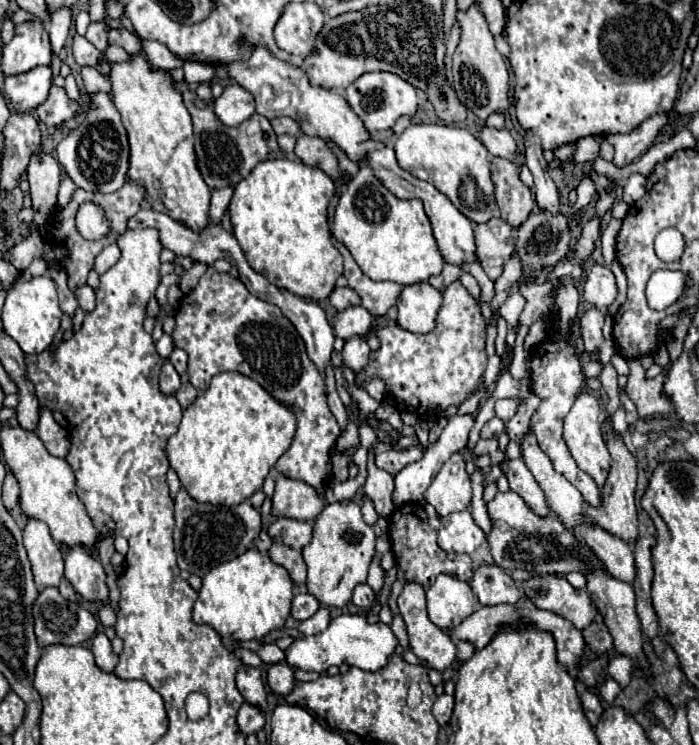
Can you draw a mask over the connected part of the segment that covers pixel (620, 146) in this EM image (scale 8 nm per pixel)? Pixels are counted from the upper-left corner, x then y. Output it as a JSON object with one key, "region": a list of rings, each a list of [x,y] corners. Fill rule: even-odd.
{"region":[[[667,114],[651,116],[639,128],[635,128],[631,134],[605,134],[605,140],[615,146],[615,166],[627,166],[633,162],[639,154],[643,154],[661,134],[661,128],[665,128],[669,122]]]}

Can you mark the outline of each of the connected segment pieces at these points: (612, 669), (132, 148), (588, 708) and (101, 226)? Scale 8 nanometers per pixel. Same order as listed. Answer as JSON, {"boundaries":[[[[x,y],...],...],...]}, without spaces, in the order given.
{"boundaries":[[[[616,655],[607,667],[607,674],[611,676],[623,689],[631,680],[631,670],[634,661],[626,656]]],[[[141,52],[131,54],[131,62],[127,64],[113,64],[111,84],[113,104],[121,114],[129,140],[127,182],[139,182],[145,188],[147,206],[167,212],[193,232],[203,232],[209,224],[211,188],[197,168],[191,116],[173,86],[173,78],[163,70],[153,70]]],[[[585,690],[581,694],[581,704],[583,704],[583,710],[585,710],[587,720],[595,726],[599,722],[599,718],[601,718],[601,712],[603,712],[603,706],[601,706],[599,696],[593,694],[593,692],[589,692],[589,690]]],[[[83,204],[77,212],[77,228],[85,238],[99,238],[107,230],[107,222],[95,204]]]]}

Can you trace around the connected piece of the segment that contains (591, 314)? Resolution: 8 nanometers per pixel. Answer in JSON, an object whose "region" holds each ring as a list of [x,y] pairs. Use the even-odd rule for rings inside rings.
{"region":[[[589,308],[585,310],[581,316],[579,316],[579,322],[577,322],[577,334],[581,336],[587,352],[593,352],[593,350],[601,350],[599,352],[599,360],[603,364],[609,364],[609,358],[615,354],[613,350],[613,342],[611,340],[605,340],[603,338],[603,322],[605,322],[605,314],[599,312],[597,308]]]}

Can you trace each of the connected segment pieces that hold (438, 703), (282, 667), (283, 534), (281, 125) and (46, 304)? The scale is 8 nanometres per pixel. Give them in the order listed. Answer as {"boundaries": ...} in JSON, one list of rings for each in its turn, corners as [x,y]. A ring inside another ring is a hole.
{"boundaries":[[[[441,694],[433,704],[433,716],[439,722],[439,726],[447,726],[449,718],[453,714],[453,696]]],[[[273,664],[269,670],[267,670],[267,684],[269,688],[275,692],[275,694],[281,694],[281,696],[287,696],[293,686],[295,686],[295,674],[293,674],[293,668],[287,666],[287,664]]],[[[277,518],[267,534],[271,538],[281,538],[285,546],[293,548],[293,550],[301,550],[303,544],[307,544],[307,540],[311,540],[311,524],[313,522],[299,522],[299,520],[291,520],[291,518]]],[[[275,118],[271,120],[271,126],[275,134],[291,134],[291,136],[301,136],[301,124],[293,118]]],[[[33,276],[23,278],[7,290],[7,298],[3,304],[3,330],[21,346],[25,354],[41,354],[47,346],[51,346],[59,326],[61,326],[61,308],[57,300],[57,284],[51,276]]]]}

